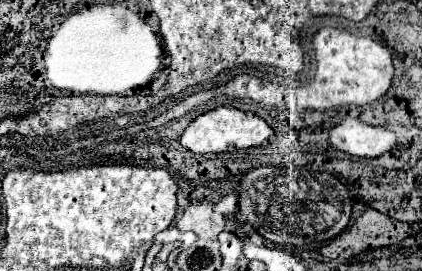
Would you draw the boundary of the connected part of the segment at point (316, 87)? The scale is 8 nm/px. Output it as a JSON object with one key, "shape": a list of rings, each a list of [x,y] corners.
{"shape":[[[322,27],[312,43],[316,53],[316,73],[308,85],[298,87],[298,107],[322,111],[338,105],[366,105],[384,97],[390,89],[394,77],[392,55],[380,41],[356,37],[346,29]]]}

